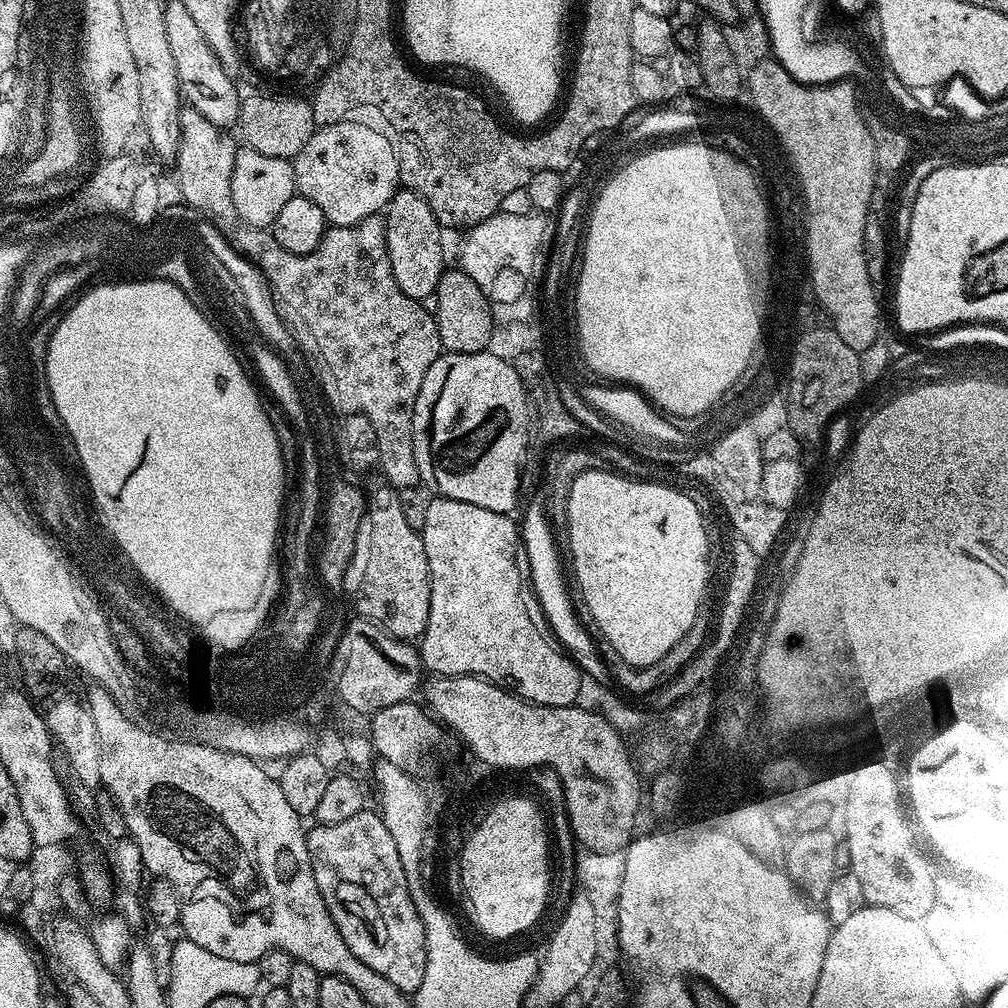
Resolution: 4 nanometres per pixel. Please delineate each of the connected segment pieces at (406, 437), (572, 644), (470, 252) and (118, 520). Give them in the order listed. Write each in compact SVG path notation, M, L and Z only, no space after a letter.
M191 106L181 107L180 141L174 161L176 184L180 187L179 199L231 240L236 251L241 252L268 279L282 322L286 322L303 355L316 363L324 400L340 414L356 413L370 420L377 435L378 468L384 471L383 479L397 490L417 487L421 479L418 462L414 462L414 402L418 398L418 390L422 390L426 370L430 370L432 363L441 356L442 349L435 315L421 301L407 296L394 278L388 257L388 239L384 233L385 217L377 214L350 226L329 227L313 252L287 252L272 237L269 229L251 228L240 221L238 210L234 210L230 182L238 144L234 136L232 141L231 135L231 131L214 126L214 122L206 122L206 118L202 118L202 114Z
M538 502L532 504L524 512L524 524L522 520L522 552L526 557L526 572L532 578L532 588L536 591L538 602L544 605L544 617L548 619L548 625L565 649L574 657L580 665L580 671L598 683L609 683L608 668L603 656L600 655L597 645L588 637L586 629L580 625L576 612L572 609L572 600L568 597L568 588L564 585L564 572L560 569L560 552L556 549L556 540L552 537L554 528L549 523L545 512L545 505Z
M502 211L496 213L496 215L486 218L482 223L474 225L474 227L467 229L466 235L468 236L464 240L464 245L460 248L460 260L458 260L458 266L466 274L470 274L470 278L474 278L474 282L478 282L478 286L482 290L482 294L486 294L486 298L491 298L493 304L495 304L496 312L500 317L507 317L510 320L515 320L517 317L523 317L526 315L533 315L536 309L536 296L538 300L538 293L542 288L542 281L545 278L545 265L548 262L549 251L554 243L554 229L552 230L552 224L547 215L544 214L506 214Z
M113 282L100 283L102 284L98 285L97 288L90 289L80 301L77 299L71 305L72 309L69 307L63 313L65 316L59 318L56 329L47 337L46 372L44 373L47 389L52 392L53 404L57 408L57 417L64 424L64 429L76 448L77 458L85 477L92 480L94 494L100 495L100 509L108 515L109 525L116 528L116 536L121 536L125 550L132 552L132 560L136 560L136 564L140 564L140 572L144 572L144 576L148 576L148 580L152 580L152 584L156 584L156 588L160 588L161 592L164 592L164 596L170 597L182 610L187 610L189 615L196 616L197 622L215 621L214 618L219 612L244 612L247 608L248 611L255 609L269 583L266 578L268 548L272 548L272 528L276 528L276 504L280 504L280 452L276 452L276 436L272 436L272 428L268 428L268 420L264 420L264 412L260 412L260 404L256 404L256 396L252 396L252 380L249 374L247 376L246 373L240 372L238 365L232 364L232 360L234 360L233 350L226 346L223 339L218 338L214 326L208 324L206 317L201 316L199 310L184 298L183 293L177 291L174 284L147 282L125 287Z

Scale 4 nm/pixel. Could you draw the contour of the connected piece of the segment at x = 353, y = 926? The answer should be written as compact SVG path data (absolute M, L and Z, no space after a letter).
M371 810L359 812L354 814L354 818L346 818L346 822L338 822L334 826L316 824L309 827L306 835L310 862L314 870L314 878L318 882L318 890L330 910L330 918L334 918L334 926L338 926L338 934L342 934L346 946L350 946L354 958L366 962L366 966L370 966L370 970L382 974L382 978L390 978L390 982L394 982L394 986L398 986L403 992L415 994L418 986L422 986L422 974L426 974L426 930L414 899L414 893L407 889L406 874L403 873L401 859L398 856L397 847L394 846L394 840L390 836L390 831L384 825L382 816L375 811L372 812Z

